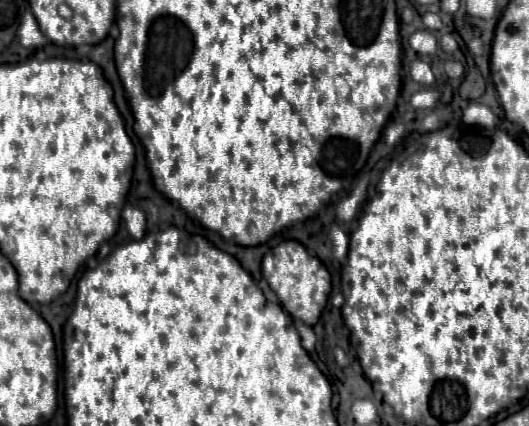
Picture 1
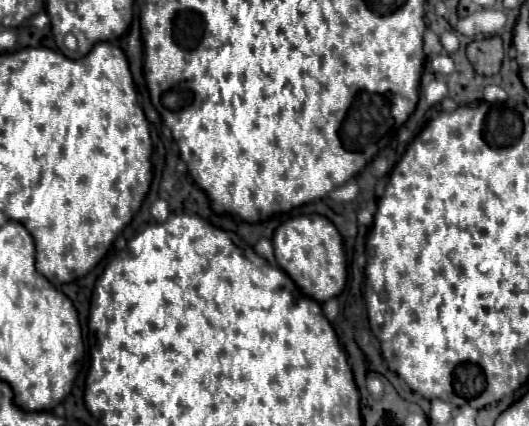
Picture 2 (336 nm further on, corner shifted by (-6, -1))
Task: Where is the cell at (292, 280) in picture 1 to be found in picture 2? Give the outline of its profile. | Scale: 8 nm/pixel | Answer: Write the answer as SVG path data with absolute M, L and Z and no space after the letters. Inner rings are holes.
M299 215L287 219L275 231L273 249L277 265L293 279L305 297L325 303L343 291L347 279L345 255L341 249L341 235L329 219L321 215Z

